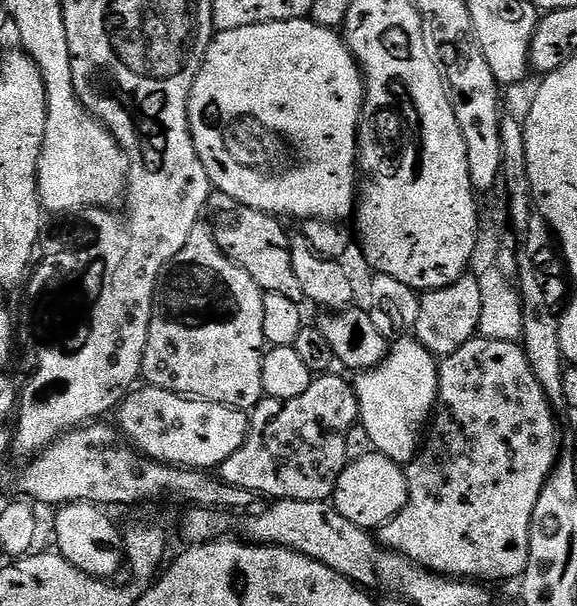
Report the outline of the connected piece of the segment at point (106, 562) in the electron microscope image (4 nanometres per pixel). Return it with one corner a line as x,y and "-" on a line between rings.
85,504
64,505
56,513
55,533
56,550
71,566
97,580
108,580
118,573
125,554
121,548
122,532
104,514
100,506

